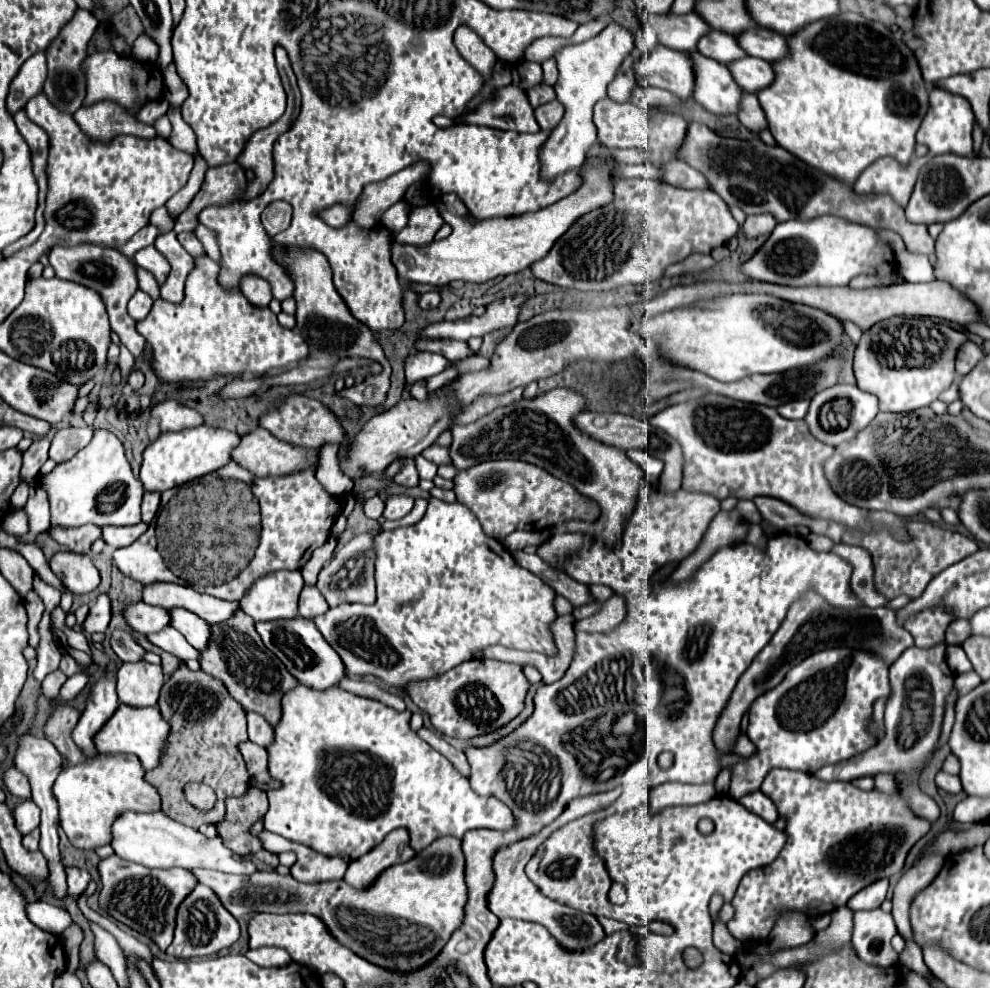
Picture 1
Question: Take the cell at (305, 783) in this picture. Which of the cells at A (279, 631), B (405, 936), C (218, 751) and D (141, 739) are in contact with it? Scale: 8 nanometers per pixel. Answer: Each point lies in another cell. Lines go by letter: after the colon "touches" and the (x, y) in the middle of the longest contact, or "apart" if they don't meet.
A: touches (316, 689)
B: touches (438, 839)
C: apart
D: apart

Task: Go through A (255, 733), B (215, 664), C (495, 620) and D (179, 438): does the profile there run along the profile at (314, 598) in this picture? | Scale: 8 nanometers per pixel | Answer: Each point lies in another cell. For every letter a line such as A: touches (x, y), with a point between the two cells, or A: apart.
A: apart
B: apart
C: touches (321, 614)
D: apart

